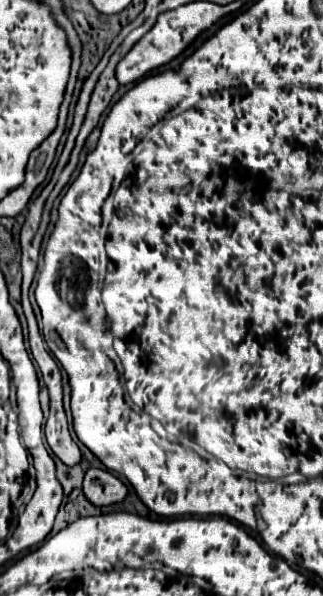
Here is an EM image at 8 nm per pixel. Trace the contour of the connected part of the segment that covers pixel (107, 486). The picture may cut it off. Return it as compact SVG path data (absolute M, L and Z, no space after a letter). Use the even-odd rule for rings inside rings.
M89 468L83 480L85 498L95 506L109 506L127 496L127 486L107 470Z

